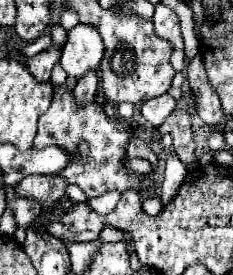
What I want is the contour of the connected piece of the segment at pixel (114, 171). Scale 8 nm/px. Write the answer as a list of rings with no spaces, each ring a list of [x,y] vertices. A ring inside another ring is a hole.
[[[55,88],[53,102],[51,102],[49,110],[39,120],[39,130],[37,130],[33,148],[37,150],[37,148],[51,146],[51,144],[59,144],[59,146],[71,150],[73,162],[61,172],[61,176],[65,176],[65,180],[69,184],[77,184],[87,196],[101,196],[103,192],[109,192],[109,190],[119,190],[119,192],[125,192],[129,188],[141,190],[141,188],[149,186],[151,180],[147,176],[129,174],[123,168],[125,148],[131,138],[129,130],[131,130],[129,124],[107,118],[99,104],[91,104],[91,106],[81,108],[75,104],[75,98],[69,90]],[[81,138],[89,142],[89,158],[87,160],[81,160],[79,152],[77,152],[77,144]]]

